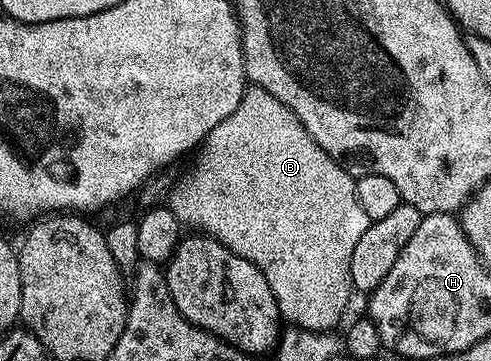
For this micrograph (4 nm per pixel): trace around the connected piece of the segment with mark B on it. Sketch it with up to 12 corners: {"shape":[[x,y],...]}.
{"shape":[[256,85],[169,210],[333,331],[371,224],[355,175]]}

